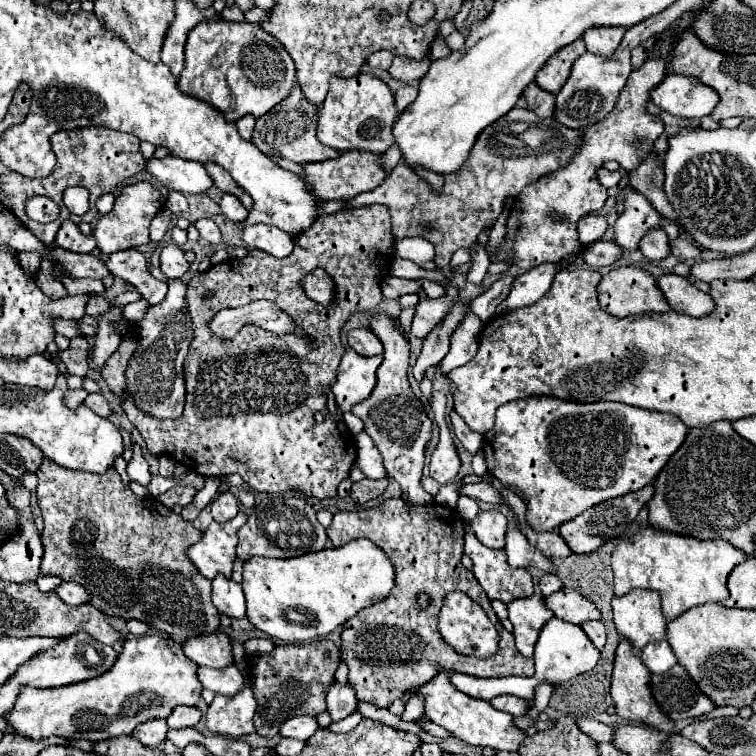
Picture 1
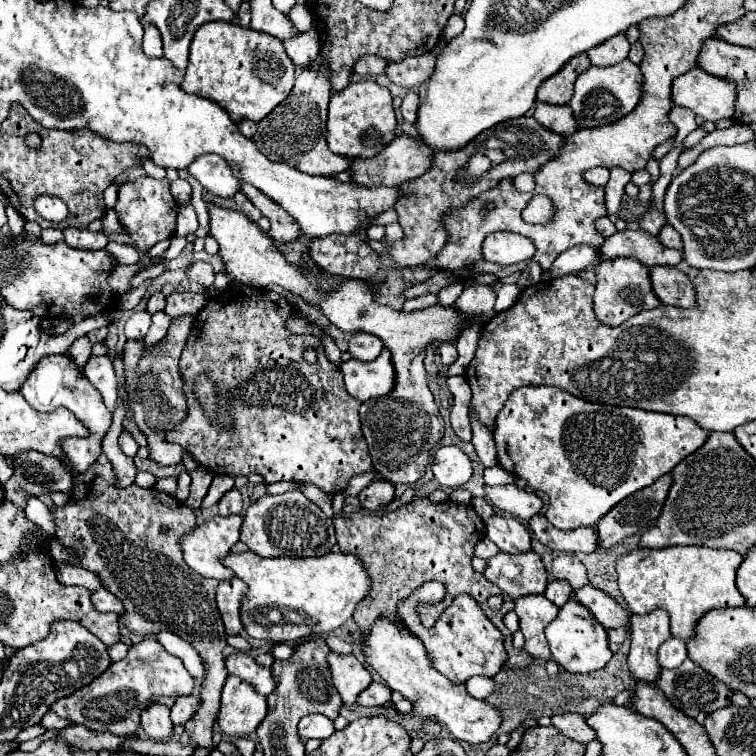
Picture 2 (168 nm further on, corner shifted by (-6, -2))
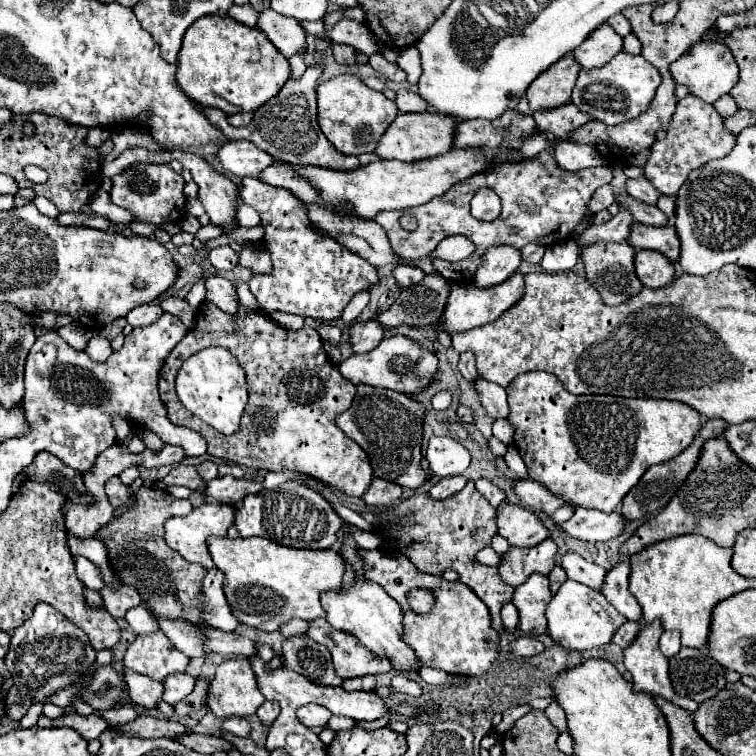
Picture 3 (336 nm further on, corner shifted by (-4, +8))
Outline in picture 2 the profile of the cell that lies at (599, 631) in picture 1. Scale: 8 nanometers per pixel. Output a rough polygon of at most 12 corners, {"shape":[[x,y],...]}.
{"shape":[[624,627],[608,629],[610,651],[616,653],[626,637]]}

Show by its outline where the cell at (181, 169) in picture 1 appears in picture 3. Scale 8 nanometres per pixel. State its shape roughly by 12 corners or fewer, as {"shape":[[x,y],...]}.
{"shape":[[228,141],[220,165],[236,177],[258,177],[274,157],[250,141]]}

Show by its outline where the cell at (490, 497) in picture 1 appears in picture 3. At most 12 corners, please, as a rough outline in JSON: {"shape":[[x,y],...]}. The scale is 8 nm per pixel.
{"shape":[[514,481],[522,505],[552,515],[564,507],[546,485]]}

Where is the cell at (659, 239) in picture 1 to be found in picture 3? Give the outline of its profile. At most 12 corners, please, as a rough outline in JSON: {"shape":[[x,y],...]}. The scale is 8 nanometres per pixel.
{"shape":[[628,179],[626,191],[656,205],[660,191],[646,179]]}

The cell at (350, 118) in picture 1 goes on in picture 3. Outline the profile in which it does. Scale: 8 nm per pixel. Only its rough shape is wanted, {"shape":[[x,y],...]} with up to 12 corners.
{"shape":[[356,75],[318,87],[318,125],[344,155],[374,153],[396,103]]}

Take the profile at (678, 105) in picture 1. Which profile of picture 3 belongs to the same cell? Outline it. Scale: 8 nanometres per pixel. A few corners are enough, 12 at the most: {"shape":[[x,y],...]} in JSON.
{"shape":[[698,41],[670,73],[708,103],[730,93],[738,65],[730,49]]}

